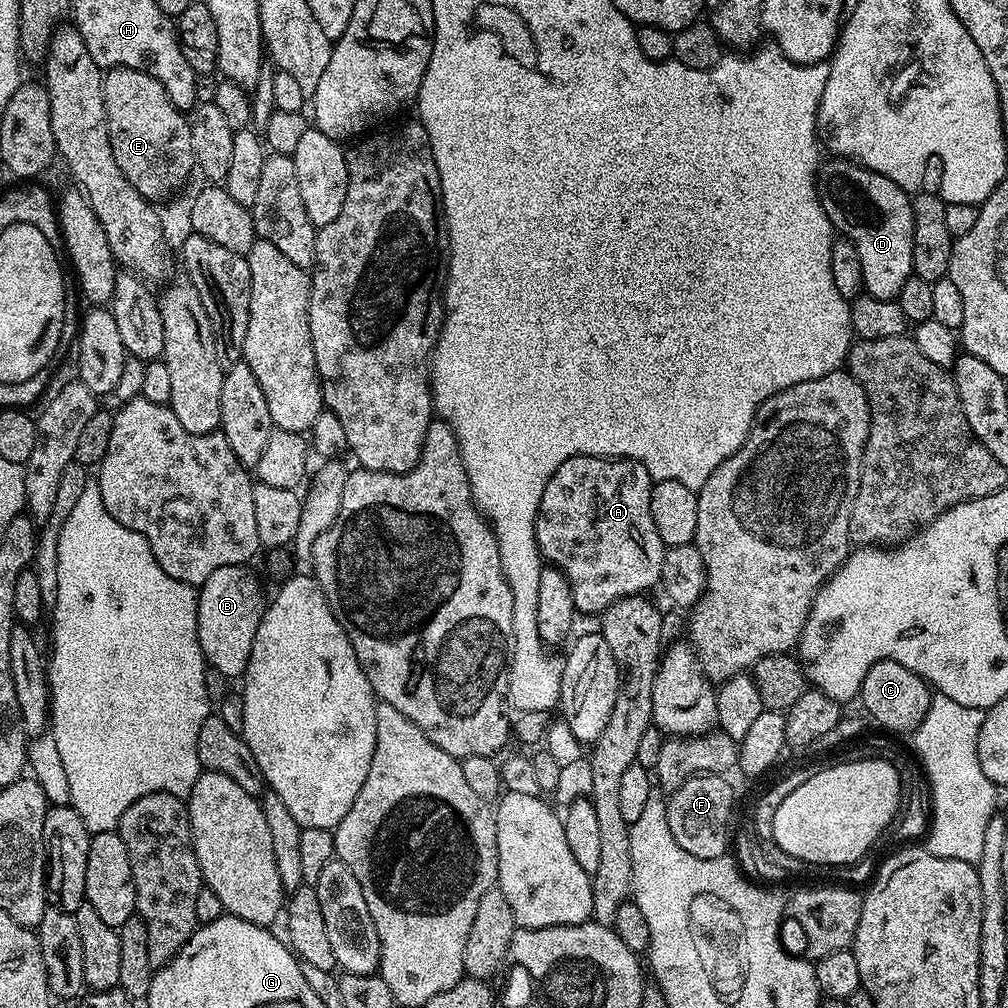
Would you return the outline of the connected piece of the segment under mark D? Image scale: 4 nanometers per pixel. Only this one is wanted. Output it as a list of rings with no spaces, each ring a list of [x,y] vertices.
[[[828,158],[816,173],[816,193],[833,229],[851,240],[862,261],[864,292],[874,298],[895,300],[912,275],[914,218],[909,193],[881,172],[864,168],[855,160]]]

